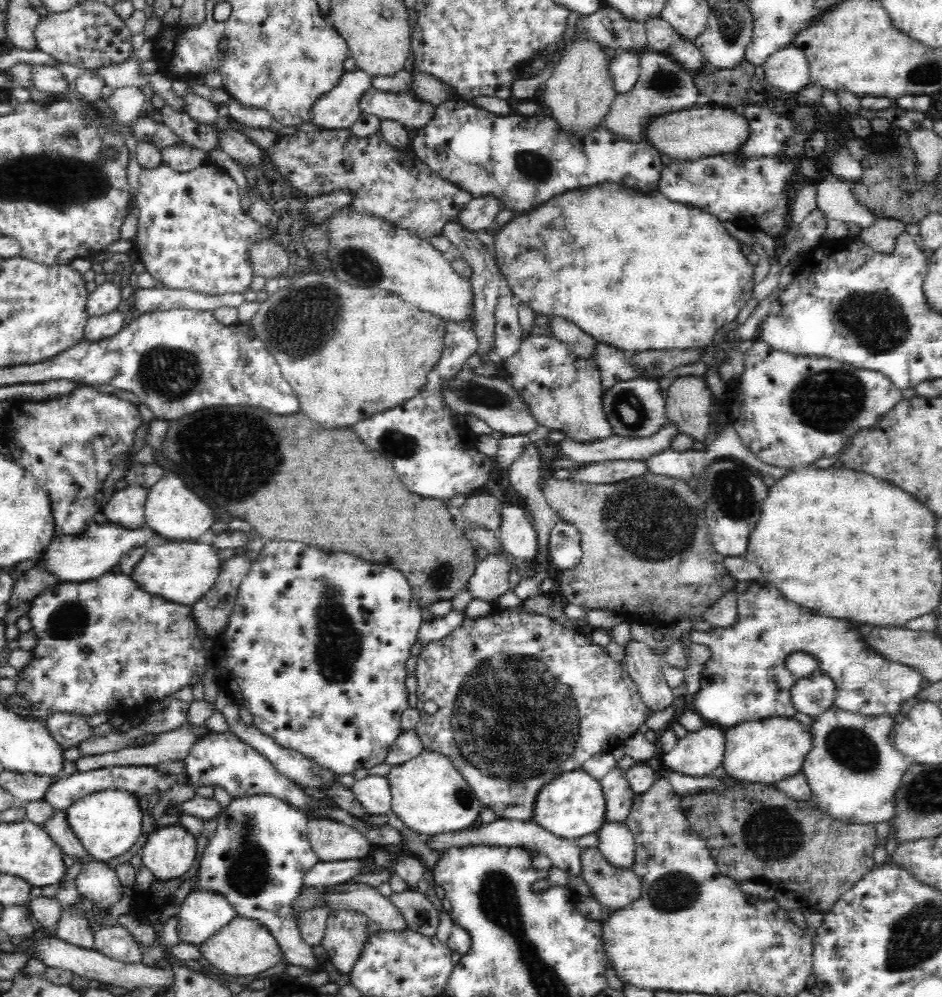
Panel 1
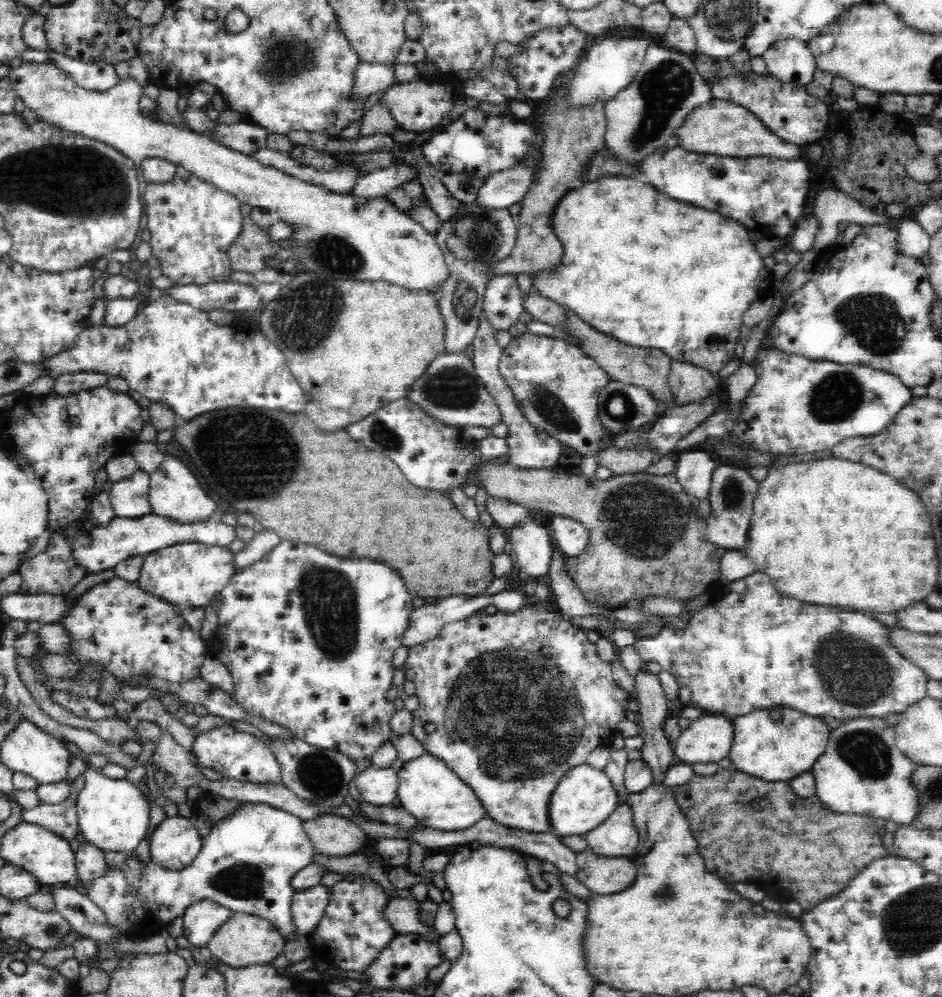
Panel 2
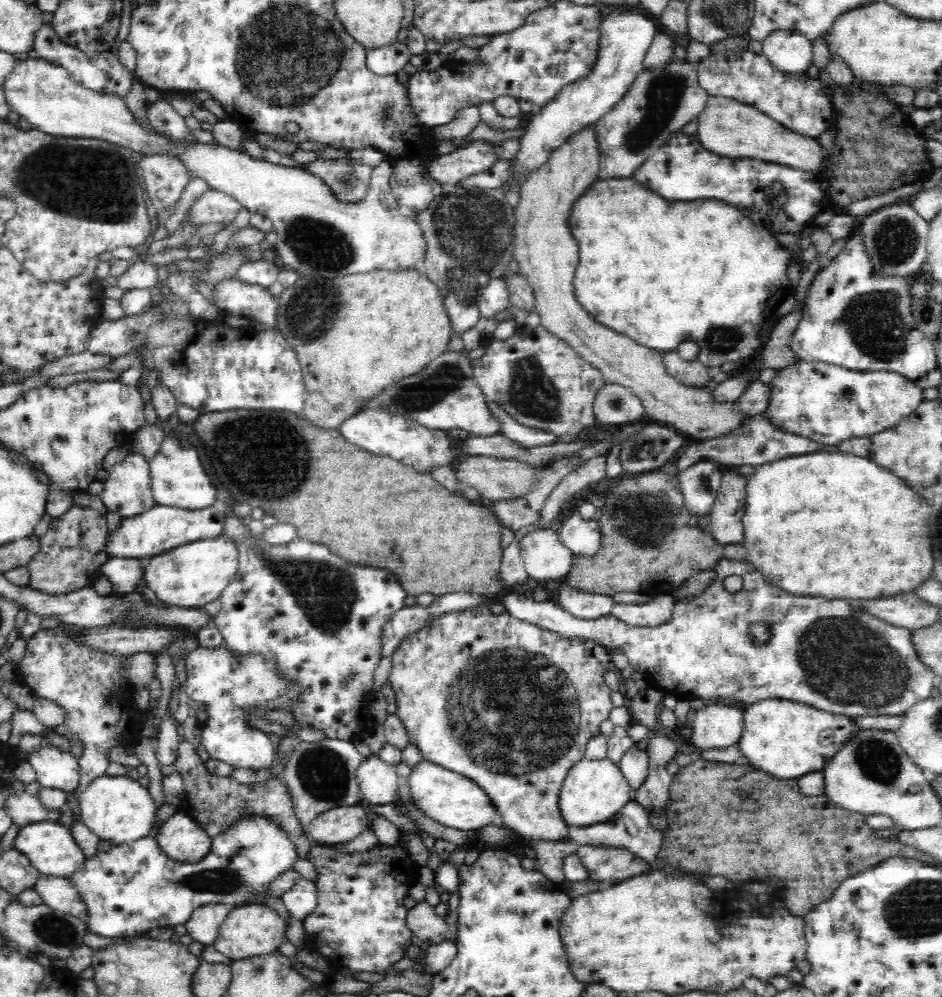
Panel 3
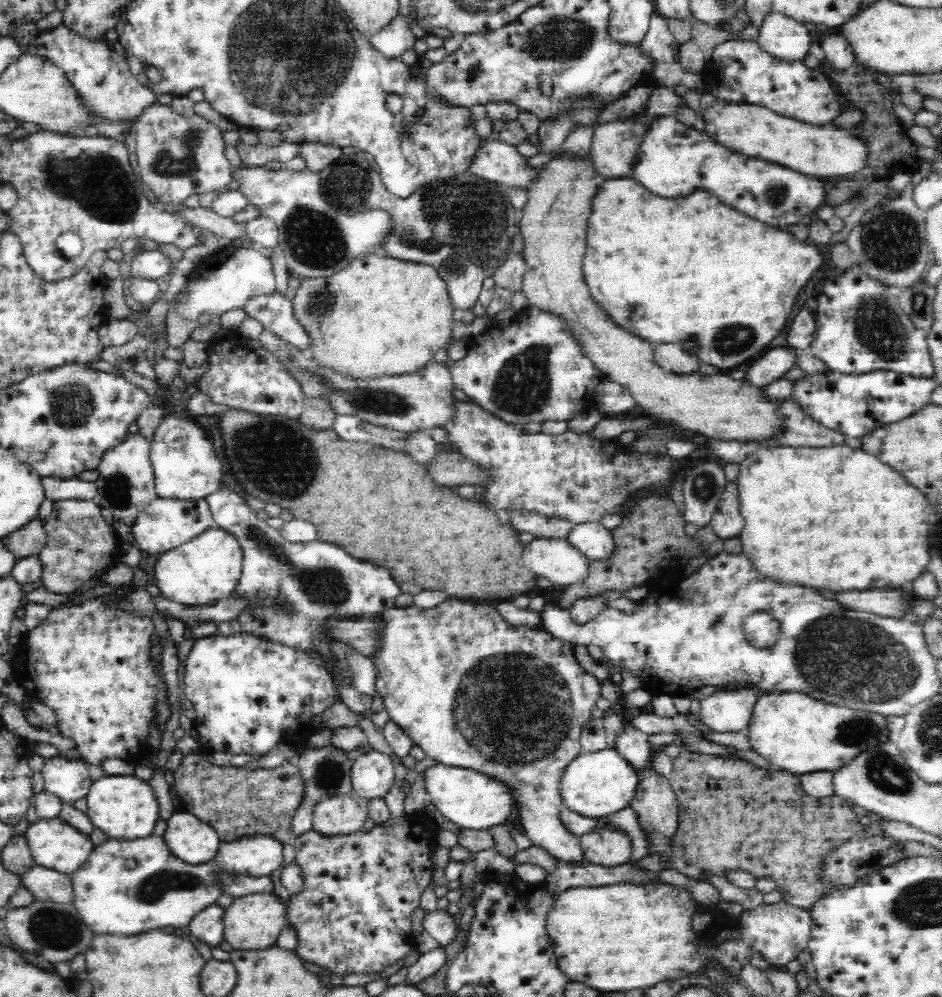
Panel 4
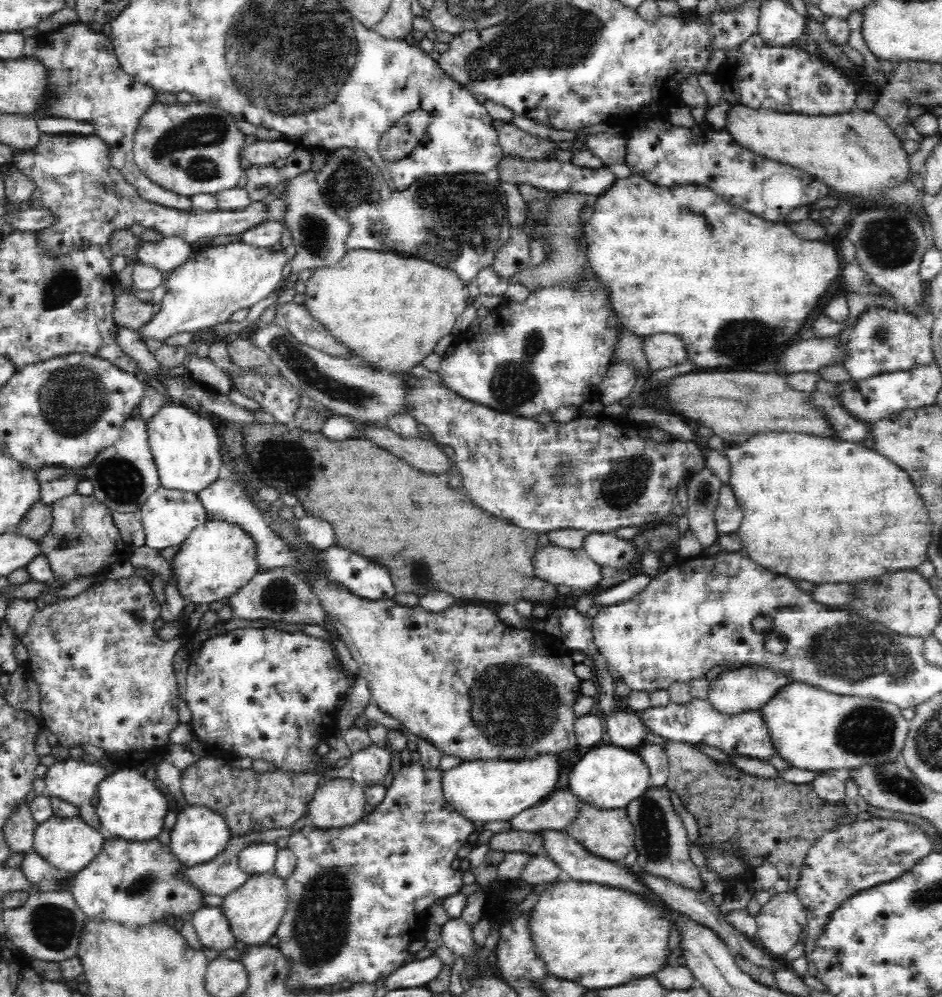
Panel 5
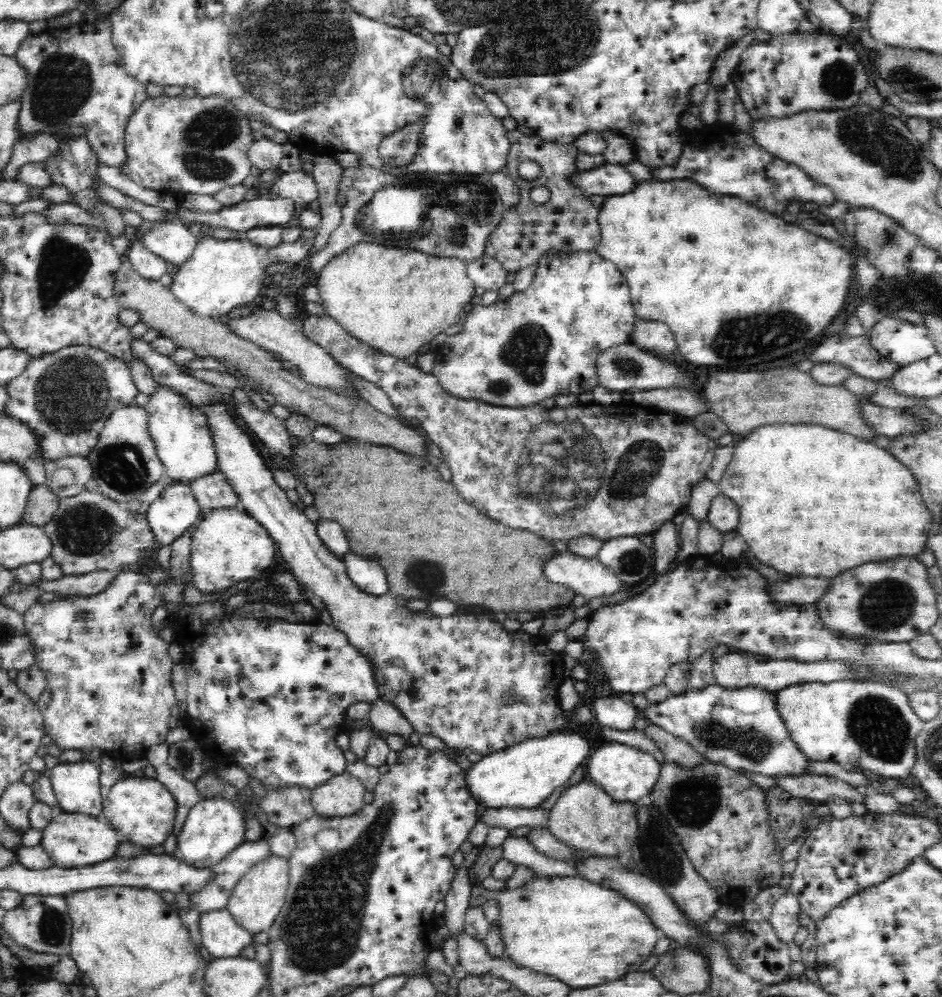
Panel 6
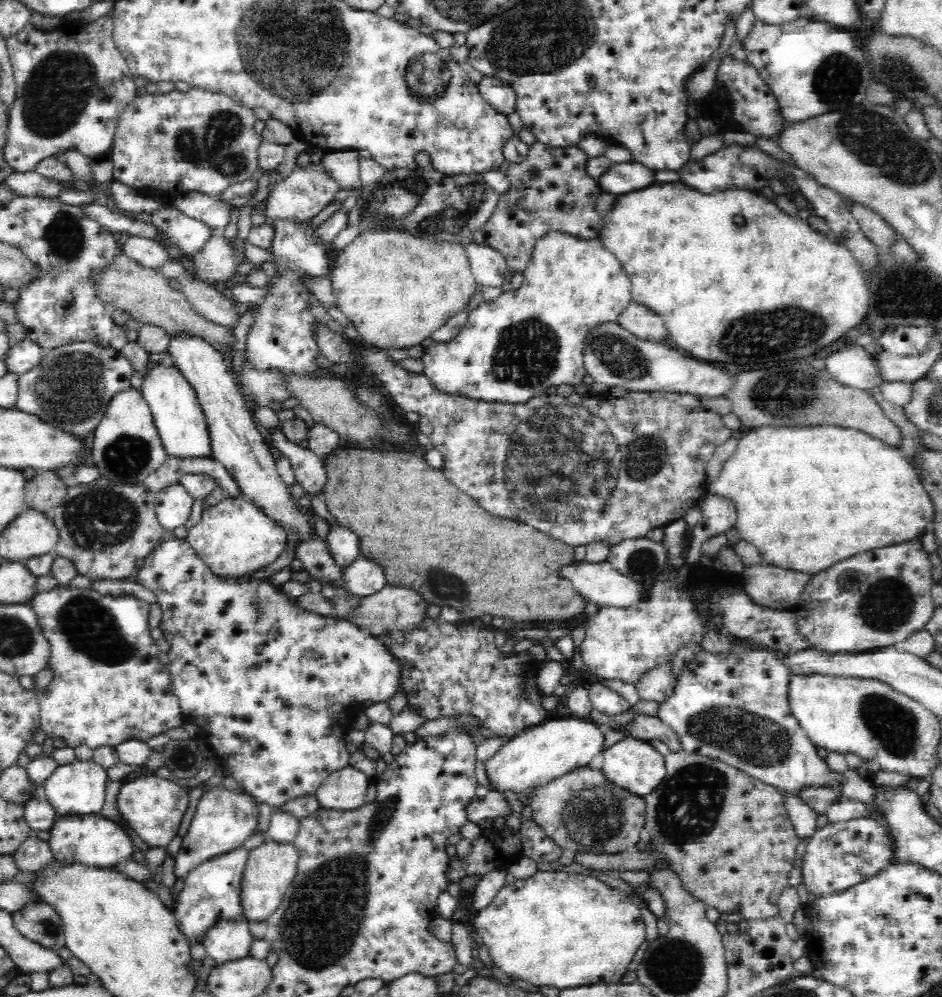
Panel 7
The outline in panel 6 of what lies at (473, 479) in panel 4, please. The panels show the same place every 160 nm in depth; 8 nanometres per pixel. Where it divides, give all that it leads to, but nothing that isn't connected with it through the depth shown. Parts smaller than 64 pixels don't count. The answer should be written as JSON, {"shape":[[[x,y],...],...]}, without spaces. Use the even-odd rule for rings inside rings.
{"shape":[[[125,256],[121,257],[120,269],[115,272],[113,292],[122,308],[135,310],[144,324],[148,324],[149,328],[158,328],[162,336],[172,339],[178,347],[190,348],[196,357],[214,356],[219,362],[240,372],[246,372],[245,376],[272,393],[276,403],[285,406],[290,414],[296,413],[312,419],[318,425],[329,426],[347,440],[391,446],[404,454],[416,454],[418,458],[424,458],[428,454],[426,441],[418,432],[414,432],[413,428],[406,428],[398,419],[378,412],[363,398],[359,398],[359,395],[350,396],[345,392],[333,391],[329,387],[312,386],[299,376],[294,376],[294,372],[286,372],[286,366],[280,360],[274,360],[274,354],[240,338],[240,335],[229,329],[225,321],[196,315],[183,303],[178,302],[168,287],[164,287],[159,281],[142,279]]]}

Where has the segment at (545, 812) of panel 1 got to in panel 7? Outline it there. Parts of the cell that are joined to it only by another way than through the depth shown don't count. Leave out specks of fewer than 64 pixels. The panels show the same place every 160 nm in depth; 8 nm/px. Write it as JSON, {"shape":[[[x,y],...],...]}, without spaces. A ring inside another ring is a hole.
{"shape":[[[626,737],[616,742],[611,748],[604,750],[604,764],[601,770],[604,778],[614,786],[639,797],[652,794],[666,774],[665,758],[655,750],[650,742],[634,737]]]}

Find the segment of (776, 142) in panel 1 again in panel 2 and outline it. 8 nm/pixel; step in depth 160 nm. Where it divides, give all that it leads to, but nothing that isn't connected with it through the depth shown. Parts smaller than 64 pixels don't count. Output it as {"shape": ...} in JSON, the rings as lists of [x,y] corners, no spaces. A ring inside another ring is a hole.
{"shape":[[[770,74],[735,75],[725,76],[718,79],[711,86],[714,101],[732,101],[738,106],[743,106],[746,110],[755,114],[756,117],[768,127],[775,136],[783,142],[794,143],[796,146],[807,146],[824,134],[828,126],[828,108],[826,102],[814,100],[806,94],[805,86],[796,83],[780,82],[780,79],[772,77]]]}

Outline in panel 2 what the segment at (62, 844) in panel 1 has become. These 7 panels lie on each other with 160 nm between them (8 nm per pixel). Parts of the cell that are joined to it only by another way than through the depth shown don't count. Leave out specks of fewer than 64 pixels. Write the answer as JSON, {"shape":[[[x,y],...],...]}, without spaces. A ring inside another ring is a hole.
{"shape":[[[84,774],[72,782],[70,796],[60,804],[51,805],[39,802],[36,808],[24,809],[22,818],[26,822],[31,822],[52,833],[60,835],[70,842],[76,839],[79,833],[76,812],[76,796],[84,786]]]}

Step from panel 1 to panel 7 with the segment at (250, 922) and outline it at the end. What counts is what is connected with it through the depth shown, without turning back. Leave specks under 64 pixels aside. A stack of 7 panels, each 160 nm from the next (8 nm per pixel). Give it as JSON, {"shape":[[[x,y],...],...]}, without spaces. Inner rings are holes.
{"shape":[[[268,839],[265,843],[249,851],[246,868],[241,880],[240,903],[243,918],[248,922],[266,921],[283,902],[288,886],[296,876],[298,853],[293,843],[277,843]]]}

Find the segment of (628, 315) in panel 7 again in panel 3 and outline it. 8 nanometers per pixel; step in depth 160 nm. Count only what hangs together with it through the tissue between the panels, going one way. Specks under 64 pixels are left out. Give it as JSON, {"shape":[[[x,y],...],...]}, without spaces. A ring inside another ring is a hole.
{"shape":[[[668,351],[663,354],[663,361],[667,373],[679,383],[687,387],[711,386],[713,371],[704,366],[698,359],[684,360],[677,351]]]}

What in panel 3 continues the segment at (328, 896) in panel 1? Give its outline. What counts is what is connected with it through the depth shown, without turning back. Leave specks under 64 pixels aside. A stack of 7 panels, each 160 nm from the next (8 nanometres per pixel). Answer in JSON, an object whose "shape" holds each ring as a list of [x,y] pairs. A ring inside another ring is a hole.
{"shape":[[[418,902],[407,910],[407,927],[412,931],[412,939],[417,942],[438,944],[447,939],[448,924],[445,917],[438,915],[434,907]]]}

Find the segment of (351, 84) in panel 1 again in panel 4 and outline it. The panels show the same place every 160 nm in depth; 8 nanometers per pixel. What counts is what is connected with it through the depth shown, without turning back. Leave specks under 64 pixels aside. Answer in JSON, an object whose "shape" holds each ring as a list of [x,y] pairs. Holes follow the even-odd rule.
{"shape":[[[398,15],[385,29],[369,38],[370,44],[388,59],[400,58],[406,50],[412,49],[416,39],[406,25],[408,20]]]}

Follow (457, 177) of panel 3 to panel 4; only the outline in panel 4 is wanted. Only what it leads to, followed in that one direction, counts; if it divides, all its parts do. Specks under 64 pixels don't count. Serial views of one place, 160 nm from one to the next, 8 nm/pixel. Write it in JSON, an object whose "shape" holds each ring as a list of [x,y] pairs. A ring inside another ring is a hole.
{"shape":[[[492,138],[483,140],[467,172],[503,188],[526,188],[537,176],[537,170],[527,168],[516,147]]]}

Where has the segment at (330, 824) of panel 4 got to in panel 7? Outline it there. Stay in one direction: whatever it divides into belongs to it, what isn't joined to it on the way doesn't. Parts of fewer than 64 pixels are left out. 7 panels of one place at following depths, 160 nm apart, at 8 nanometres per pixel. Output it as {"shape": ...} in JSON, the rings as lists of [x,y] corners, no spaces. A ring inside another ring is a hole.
{"shape":[[[342,767],[324,779],[314,797],[326,810],[356,810],[364,807],[370,779],[354,767]]]}

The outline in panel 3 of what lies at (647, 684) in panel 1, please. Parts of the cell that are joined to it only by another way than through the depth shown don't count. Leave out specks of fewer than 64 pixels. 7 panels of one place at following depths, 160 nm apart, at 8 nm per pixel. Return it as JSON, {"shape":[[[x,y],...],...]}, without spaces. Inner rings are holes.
{"shape":[[[648,730],[648,736],[646,736],[647,748],[645,752],[648,756],[649,769],[644,784],[630,794],[632,800],[635,800],[644,809],[652,808],[653,816],[656,813],[660,813],[664,816],[665,809],[668,804],[668,788],[672,782],[673,776],[668,772],[668,764],[675,761],[676,755],[684,750],[684,747],[680,743],[680,740],[675,735],[669,735],[664,732],[658,732],[657,730]]]}

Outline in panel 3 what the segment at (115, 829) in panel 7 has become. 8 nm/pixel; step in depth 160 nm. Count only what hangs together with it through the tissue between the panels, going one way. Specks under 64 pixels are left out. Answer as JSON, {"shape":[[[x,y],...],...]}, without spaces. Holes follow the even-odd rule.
{"shape":[[[60,822],[30,823],[18,830],[13,848],[26,856],[40,875],[70,879],[75,870],[78,870],[85,861],[83,851],[80,850],[70,831]]]}

